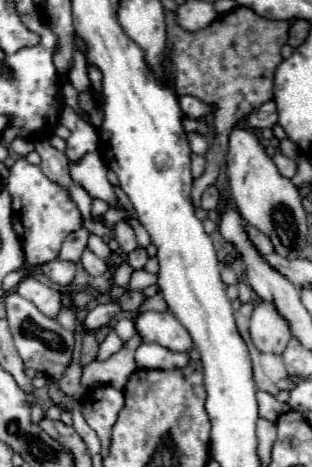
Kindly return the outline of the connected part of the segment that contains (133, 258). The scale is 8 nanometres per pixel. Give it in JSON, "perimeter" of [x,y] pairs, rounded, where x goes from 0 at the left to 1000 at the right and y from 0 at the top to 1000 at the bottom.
{"perimeter":[[[442,529],[429,533],[423,542],[410,542],[410,563],[429,572],[429,576],[455,576],[474,563],[474,542],[462,529]]]}

